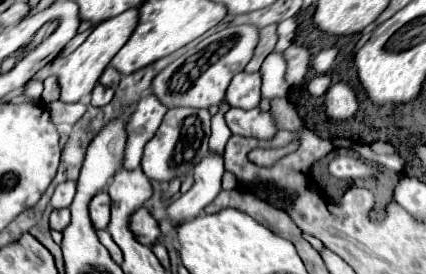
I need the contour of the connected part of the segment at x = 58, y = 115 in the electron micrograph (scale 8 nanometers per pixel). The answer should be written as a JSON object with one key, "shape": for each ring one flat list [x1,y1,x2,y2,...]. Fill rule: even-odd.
{"shape":[[51,102,47,104,51,112,51,120,57,126,73,126,83,114,85,114,85,104,61,104,61,102]]}

